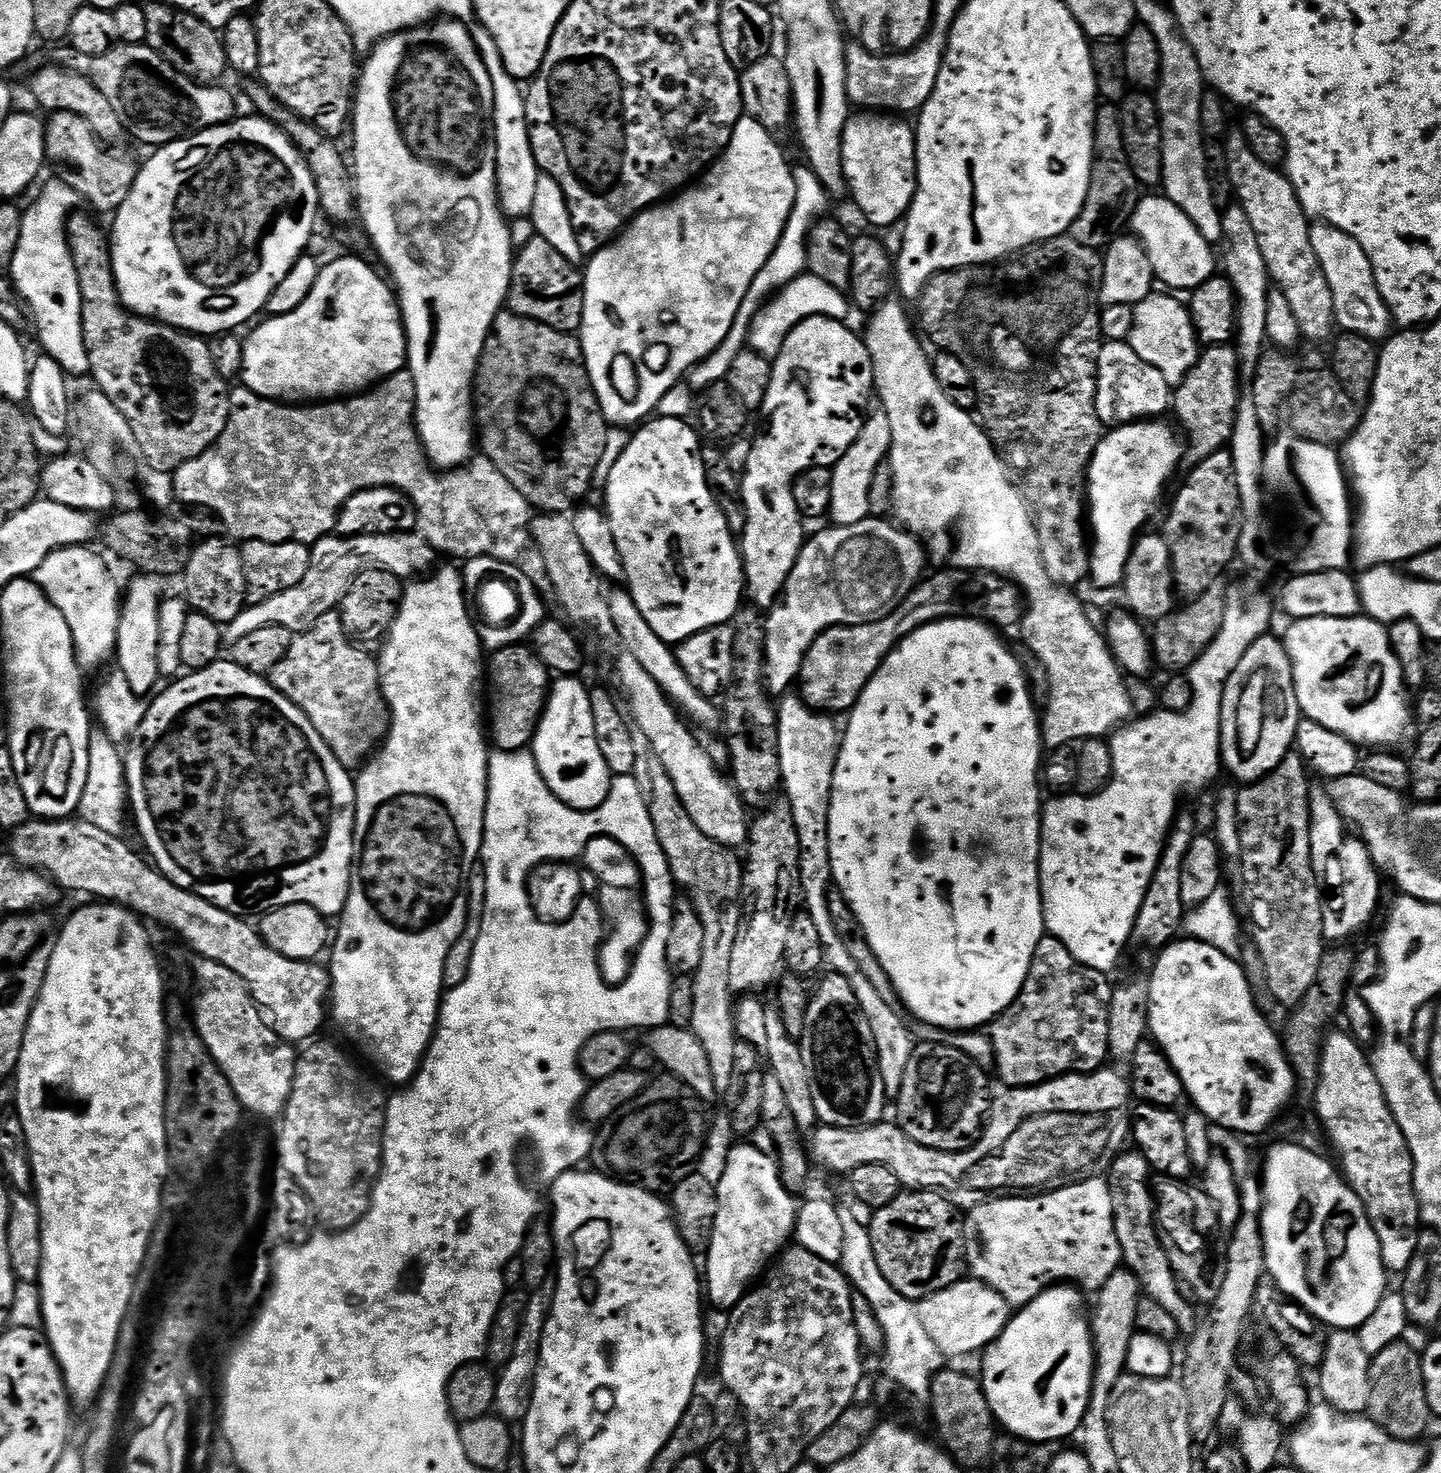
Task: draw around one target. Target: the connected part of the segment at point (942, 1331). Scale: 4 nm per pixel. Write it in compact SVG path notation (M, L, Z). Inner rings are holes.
M965 1278L954 1286L950 1286L946 1290L938 1290L927 1296L925 1300L919 1301L916 1304L916 1314L922 1322L926 1334L934 1340L934 1346L938 1346L938 1350L945 1358L952 1358L952 1356L968 1356L971 1352L983 1353L988 1345L993 1344L1008 1324L1010 1305L1003 1294L996 1291L991 1283L983 1284L980 1280Z

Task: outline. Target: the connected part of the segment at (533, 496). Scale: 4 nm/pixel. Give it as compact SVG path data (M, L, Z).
M501 310L492 323L492 328L488 331L488 337L484 343L484 349L480 355L480 364L476 368L476 382L474 385L474 420L478 425L478 444L482 447L483 455L488 457L510 482L531 502L533 509L541 513L551 514L554 512L571 513L573 509L581 503L580 500L592 488L592 479L596 476L596 471L600 468L600 463L604 460L604 451L608 448L608 431L610 425L601 412L600 403L593 392L592 383L589 380L588 367L585 366L584 352L581 349L579 337L573 333L559 332L542 322L534 322L525 316L519 316L507 310Z

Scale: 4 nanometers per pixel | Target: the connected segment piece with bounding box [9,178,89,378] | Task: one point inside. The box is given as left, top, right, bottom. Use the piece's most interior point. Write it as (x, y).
(43, 274)

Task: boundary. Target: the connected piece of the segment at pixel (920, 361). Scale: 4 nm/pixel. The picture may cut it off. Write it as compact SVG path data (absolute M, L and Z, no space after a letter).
M895 299L885 300L876 309L869 319L873 320L868 324L868 333L862 336L870 354L872 383L878 400L880 396L879 407L886 418L890 418L893 440L886 460L894 474L891 515L897 516L895 519L917 537L928 536L928 556L936 562L944 561L951 554L952 538L948 532L956 523L956 548L951 563L968 571L994 573L1015 584L1020 580L1016 572L1024 572L1024 520L1020 514L1021 505L1013 502L1018 494L1012 486L1009 469L977 417L969 409L954 406L954 402L946 398L942 386L938 386L932 360L920 345L921 337L914 327L913 317L911 320L903 308L905 305Z

